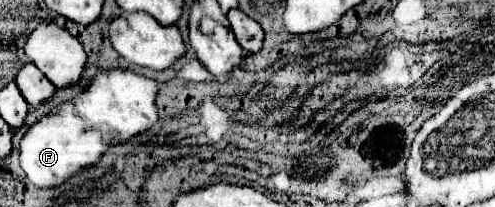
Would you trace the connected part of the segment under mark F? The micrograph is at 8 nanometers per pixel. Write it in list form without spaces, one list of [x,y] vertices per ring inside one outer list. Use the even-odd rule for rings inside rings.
[[[130,70],[100,72],[78,100],[66,102],[58,112],[38,120],[20,142],[20,164],[36,188],[58,188],[82,168],[94,166],[104,146],[124,144],[158,122],[158,84]]]

